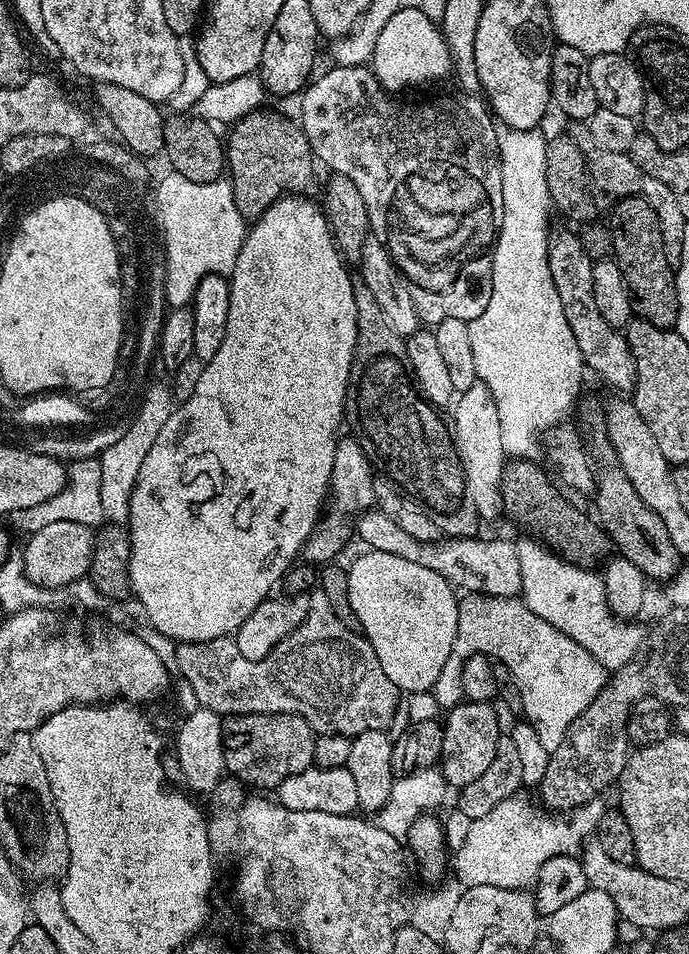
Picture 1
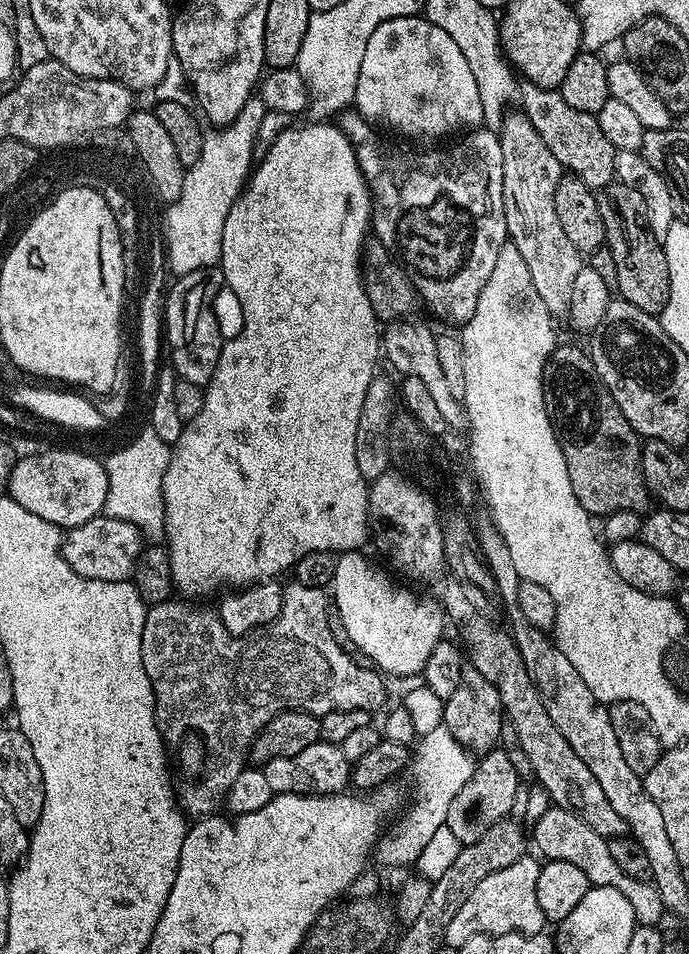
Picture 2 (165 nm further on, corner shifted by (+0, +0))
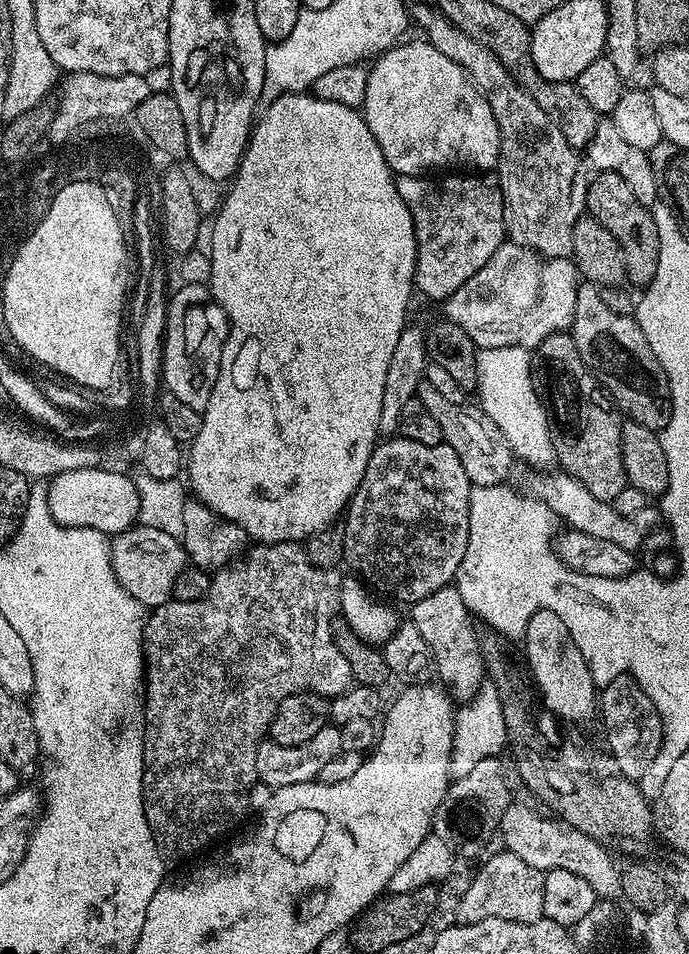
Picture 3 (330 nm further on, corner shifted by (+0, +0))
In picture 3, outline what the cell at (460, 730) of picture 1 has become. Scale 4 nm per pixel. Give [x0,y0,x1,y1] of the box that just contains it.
[410,586,486,702]

